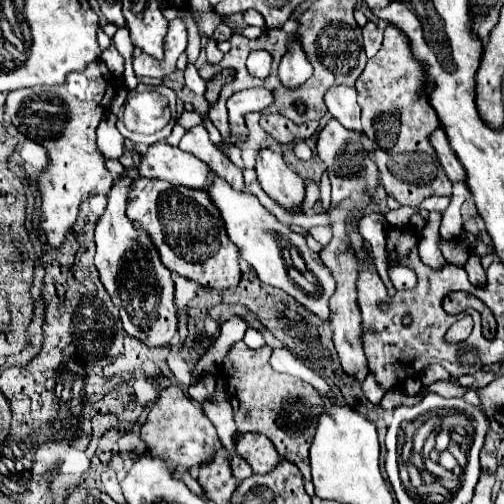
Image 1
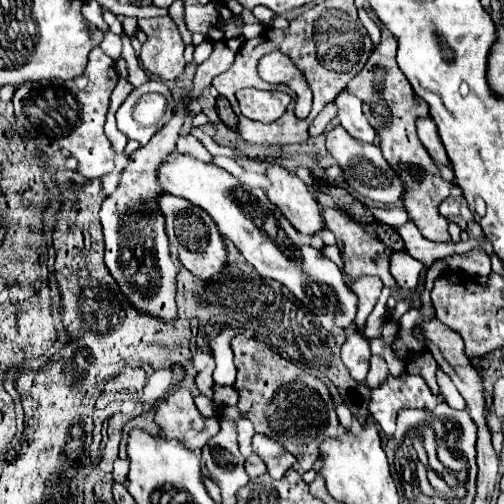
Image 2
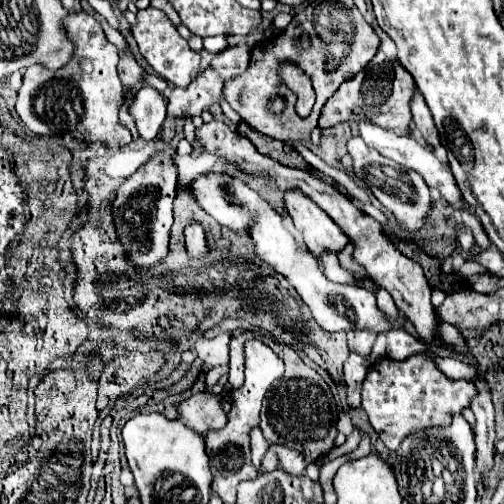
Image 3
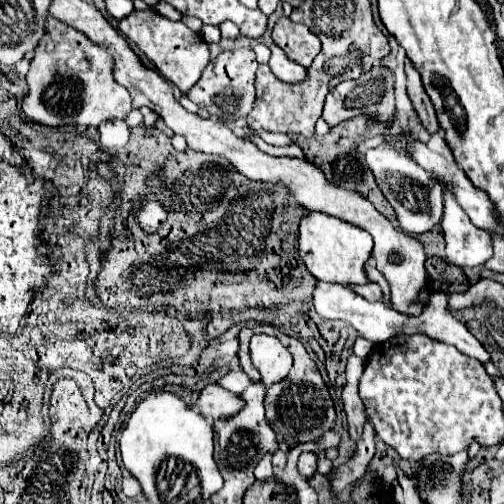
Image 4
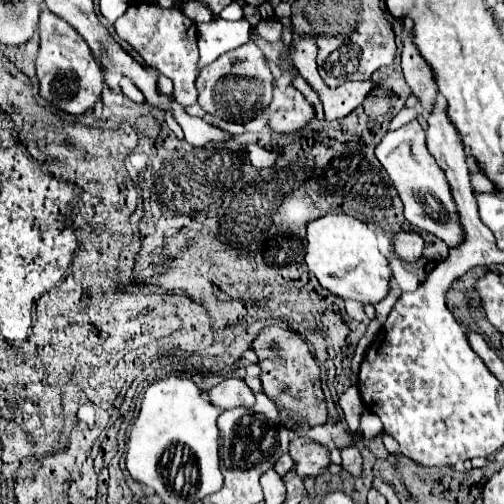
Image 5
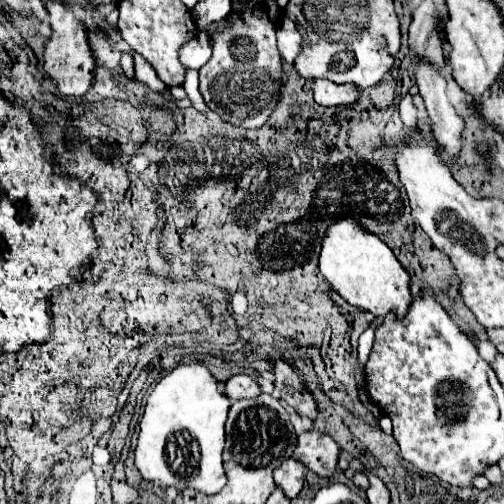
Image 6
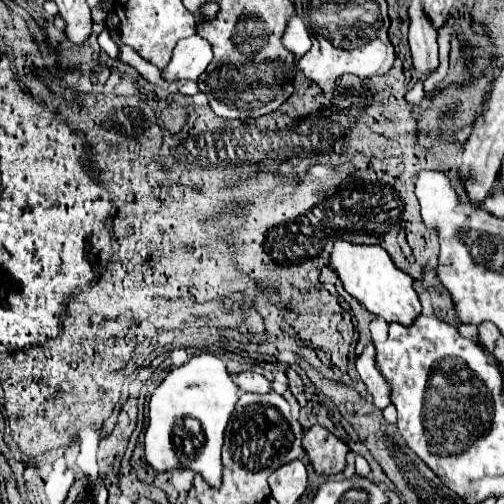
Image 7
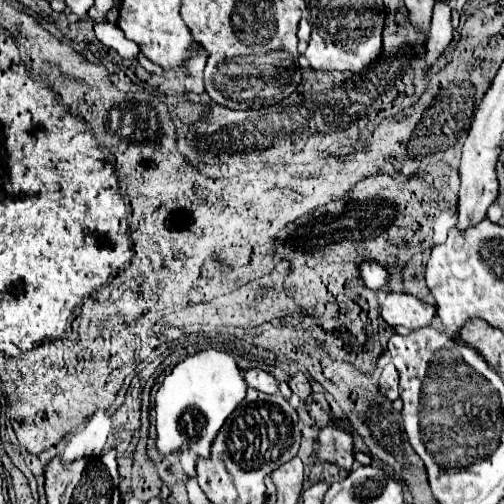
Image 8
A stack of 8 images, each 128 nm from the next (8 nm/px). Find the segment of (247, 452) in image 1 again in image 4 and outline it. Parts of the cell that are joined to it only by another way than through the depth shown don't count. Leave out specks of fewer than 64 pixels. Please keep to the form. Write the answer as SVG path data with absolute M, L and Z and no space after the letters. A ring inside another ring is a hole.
M302 452L300 460L298 460L298 472L304 478L312 478L316 474L316 468L318 468L318 454L314 454L314 452Z

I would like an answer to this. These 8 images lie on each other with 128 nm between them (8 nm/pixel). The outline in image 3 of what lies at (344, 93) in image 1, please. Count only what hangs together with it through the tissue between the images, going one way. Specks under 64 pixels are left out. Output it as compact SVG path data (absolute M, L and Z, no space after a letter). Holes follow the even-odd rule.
M358 120L356 124L358 124L358 128L360 128L362 140L364 140L370 148L378 150L382 156L386 156L386 158L390 158L390 160L394 160L394 162L398 162L398 164L402 164L402 166L406 166L406 168L416 170L416 172L426 180L426 184L428 184L430 188L438 188L438 190L440 190L442 198L444 198L452 208L456 208L456 210L468 210L470 214L474 214L474 208L464 200L464 196L462 196L462 192L460 192L460 188L458 188L458 184L456 184L452 172L450 172L450 166L448 166L448 164L442 164L442 162L434 156L432 148L428 148L428 146L416 142L414 138L410 138L410 136L406 136L406 134L396 134L396 132L384 130L384 128L376 126L376 124L368 124L368 122L364 122L364 120Z

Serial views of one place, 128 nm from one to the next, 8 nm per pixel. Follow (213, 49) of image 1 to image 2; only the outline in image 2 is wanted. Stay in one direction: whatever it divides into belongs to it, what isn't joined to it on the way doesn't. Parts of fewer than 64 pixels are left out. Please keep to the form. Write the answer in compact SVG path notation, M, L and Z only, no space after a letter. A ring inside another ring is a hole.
M224 42L214 44L212 56L198 66L194 76L194 90L186 94L180 104L174 106L174 116L158 130L146 146L140 146L130 154L130 160L122 172L118 188L104 200L100 210L100 222L106 240L106 266L112 278L118 282L122 294L142 312L160 316L162 320L176 318L176 266L170 256L170 242L166 236L166 220L158 208L158 198L164 194L156 172L170 156L176 154L176 140L180 128L188 116L188 106L198 100L204 88L212 86L212 78L226 72L234 64L236 52L230 50Z

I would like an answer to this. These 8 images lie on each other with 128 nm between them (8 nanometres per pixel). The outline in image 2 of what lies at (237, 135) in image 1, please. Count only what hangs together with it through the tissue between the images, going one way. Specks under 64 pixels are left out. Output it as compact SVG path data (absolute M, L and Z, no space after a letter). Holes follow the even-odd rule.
M244 88L236 92L236 98L240 102L240 110L248 118L256 116L282 116L292 102L292 96L278 90L254 90Z

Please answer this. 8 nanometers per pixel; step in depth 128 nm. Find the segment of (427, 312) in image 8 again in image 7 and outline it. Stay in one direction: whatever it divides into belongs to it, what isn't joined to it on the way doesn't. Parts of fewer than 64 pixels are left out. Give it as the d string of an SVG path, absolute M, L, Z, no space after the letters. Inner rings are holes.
M338 240L330 256L330 266L338 272L346 292L350 292L360 304L364 304L368 312L384 318L386 322L408 326L412 324L412 320L416 320L416 316L420 316L422 306L412 288L412 278L394 266L386 250L378 246L356 246Z

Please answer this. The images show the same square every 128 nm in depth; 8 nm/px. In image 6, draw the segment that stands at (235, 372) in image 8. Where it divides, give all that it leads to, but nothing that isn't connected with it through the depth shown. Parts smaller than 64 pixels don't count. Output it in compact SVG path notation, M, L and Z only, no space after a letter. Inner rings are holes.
M180 364L168 372L152 390L144 416L140 420L140 436L136 446L136 468L144 480L158 482L162 486L176 486L184 494L206 492L218 494L226 486L226 474L222 468L224 448L224 422L228 416L230 400L224 396L224 386L204 364Z

